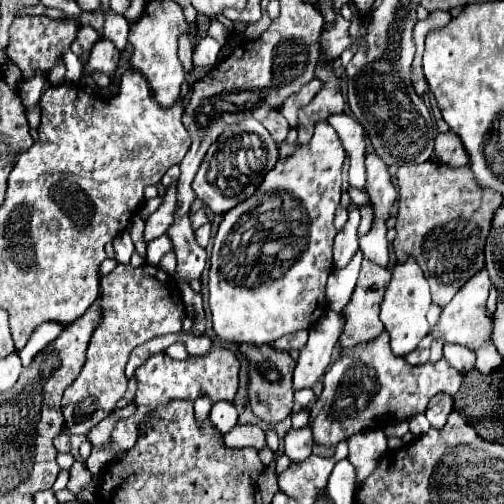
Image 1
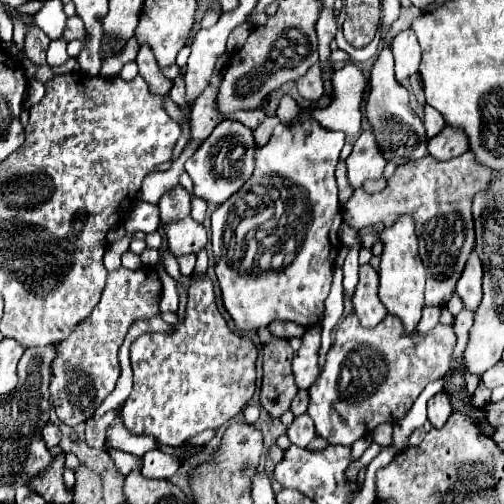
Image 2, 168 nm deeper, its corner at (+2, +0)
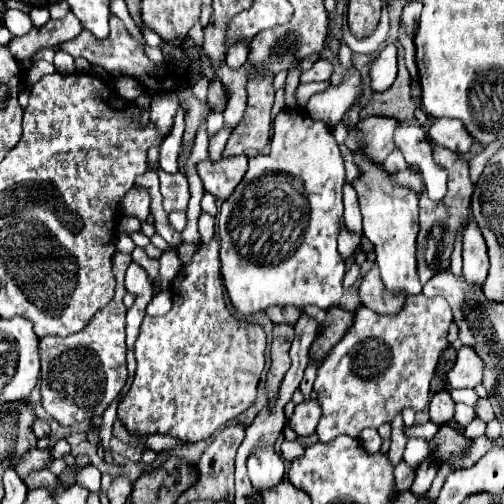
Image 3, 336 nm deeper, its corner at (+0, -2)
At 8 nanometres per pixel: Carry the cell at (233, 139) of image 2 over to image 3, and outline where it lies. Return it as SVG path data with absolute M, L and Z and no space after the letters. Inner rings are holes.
M235 156L229 160L221 158L219 162L203 160L197 164L197 172L205 184L205 190L221 200L225 200L225 196L229 196L229 192L233 192L233 188L241 182L245 168L247 156Z

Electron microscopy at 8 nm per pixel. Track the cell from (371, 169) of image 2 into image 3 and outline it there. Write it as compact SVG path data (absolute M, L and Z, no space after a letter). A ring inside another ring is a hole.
M369 116L359 122L359 128L363 130L363 152L375 162L383 162L387 154L395 150L393 132L397 128L397 118L387 116Z

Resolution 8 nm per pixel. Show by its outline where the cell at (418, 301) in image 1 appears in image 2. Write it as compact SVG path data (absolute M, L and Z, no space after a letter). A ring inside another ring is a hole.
M403 216L401 222L395 222L395 226L385 228L381 234L381 240L385 244L385 250L381 254L381 270L379 270L379 300L387 308L389 314L397 316L403 324L403 332L411 334L421 318L423 310L423 296L425 296L425 268L417 254L417 236L415 236L415 224L411 218Z

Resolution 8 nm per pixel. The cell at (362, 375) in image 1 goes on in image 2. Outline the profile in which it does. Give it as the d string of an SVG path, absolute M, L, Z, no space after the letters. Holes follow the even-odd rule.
M349 314L337 326L323 374L309 388L307 414L313 418L317 434L333 444L353 444L377 424L393 420L395 414L403 418L423 388L447 374L453 348L455 334L451 326L437 324L427 338L415 338L415 334L403 338L395 316L385 316L375 328L365 330L355 314ZM393 398L397 398L399 410L395 410Z

